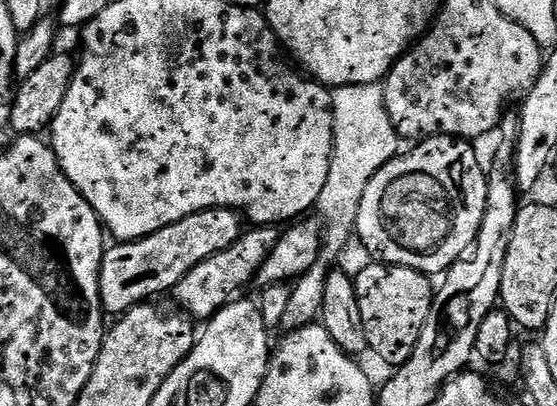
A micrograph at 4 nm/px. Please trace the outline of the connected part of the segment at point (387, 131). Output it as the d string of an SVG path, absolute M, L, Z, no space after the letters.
M377 83L368 85L348 85L335 87L334 100L334 152L328 169L328 181L320 189L316 204L317 214L324 222L324 242L322 252L312 269L293 284L288 309L284 309L282 327L287 332L306 327L321 316L326 279L330 276L334 263L342 255L342 250L355 238L360 213L360 201L368 181L384 165L388 165L399 154L400 136L392 125L390 111L386 108L386 88Z

